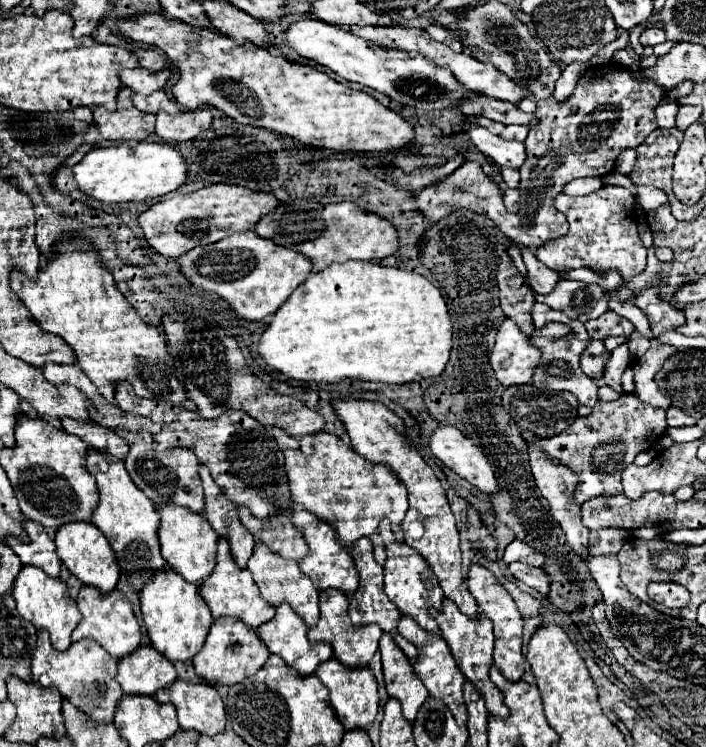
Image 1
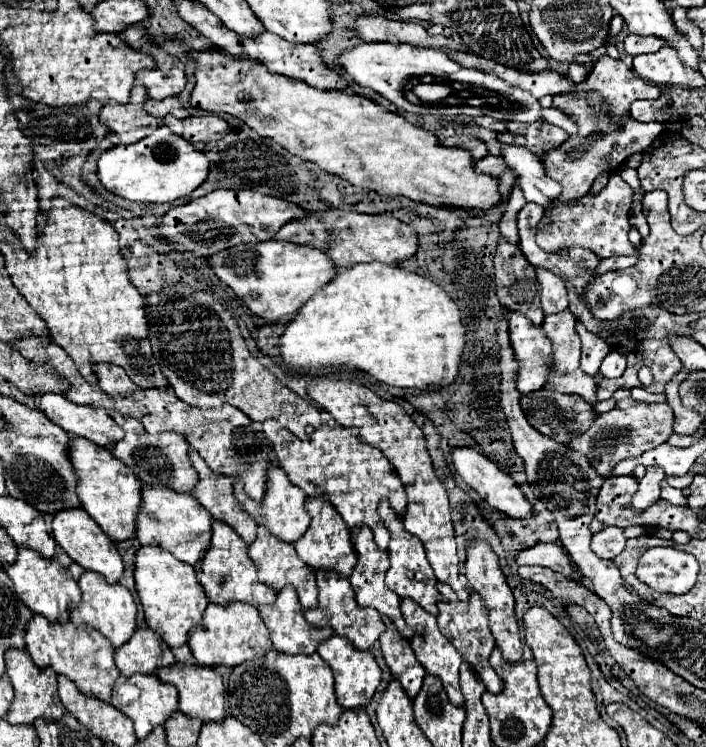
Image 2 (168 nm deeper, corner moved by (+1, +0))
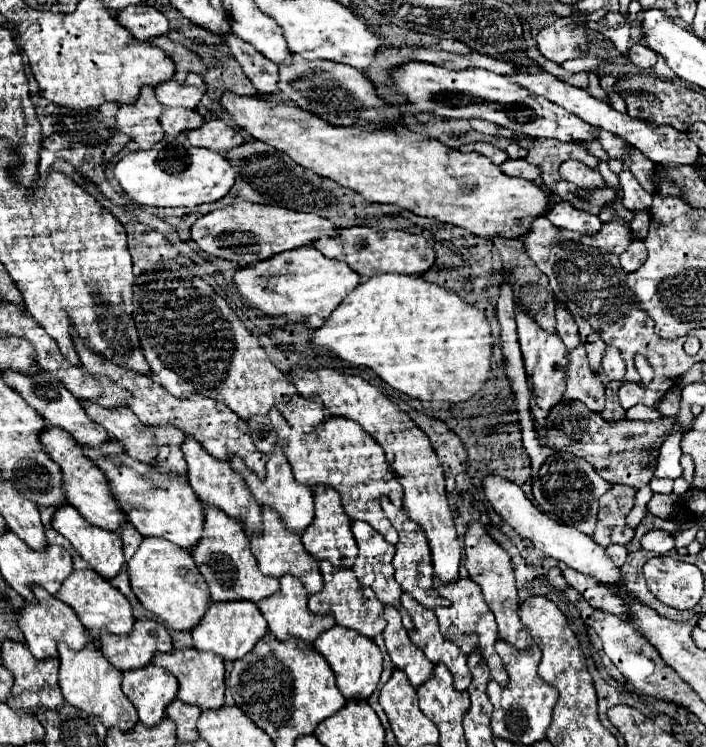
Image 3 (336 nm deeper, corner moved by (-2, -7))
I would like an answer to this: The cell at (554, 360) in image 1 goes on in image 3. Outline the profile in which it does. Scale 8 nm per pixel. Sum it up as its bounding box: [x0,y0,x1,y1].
[565,346,605,412]

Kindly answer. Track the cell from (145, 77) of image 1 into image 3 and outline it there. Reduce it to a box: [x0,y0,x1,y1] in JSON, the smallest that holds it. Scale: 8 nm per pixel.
[155,80,207,110]

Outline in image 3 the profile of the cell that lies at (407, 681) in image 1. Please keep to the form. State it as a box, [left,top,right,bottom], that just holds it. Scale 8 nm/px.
[383,606,433,688]

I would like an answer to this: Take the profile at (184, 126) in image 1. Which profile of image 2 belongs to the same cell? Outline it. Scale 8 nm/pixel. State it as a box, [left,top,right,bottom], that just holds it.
[162,115,228,145]

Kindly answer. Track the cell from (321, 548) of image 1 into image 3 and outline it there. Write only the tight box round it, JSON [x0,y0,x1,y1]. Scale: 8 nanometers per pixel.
[301,486,357,568]

